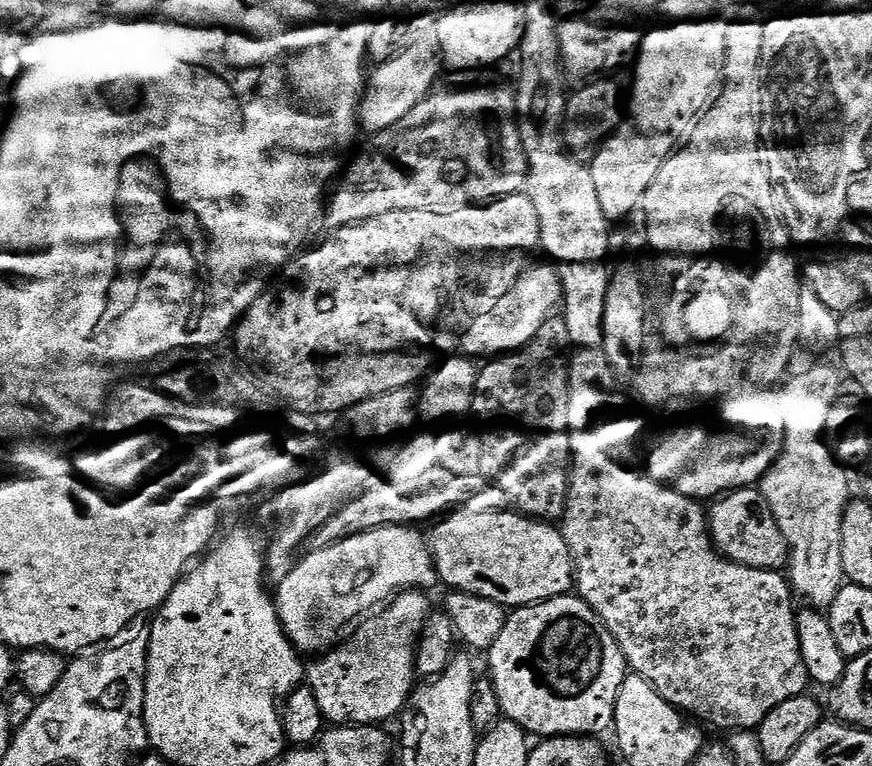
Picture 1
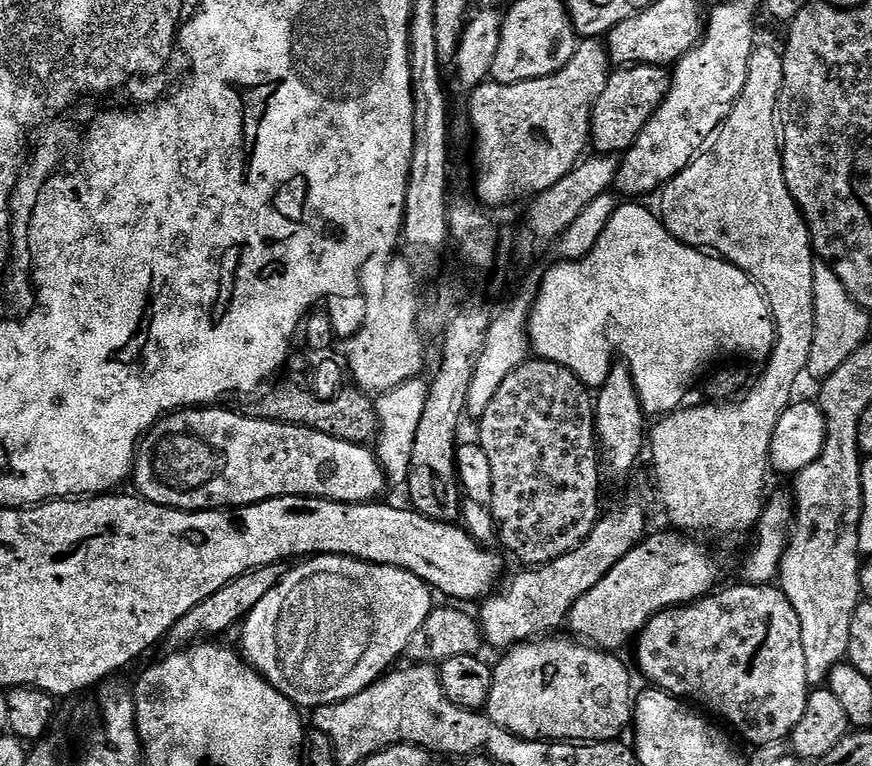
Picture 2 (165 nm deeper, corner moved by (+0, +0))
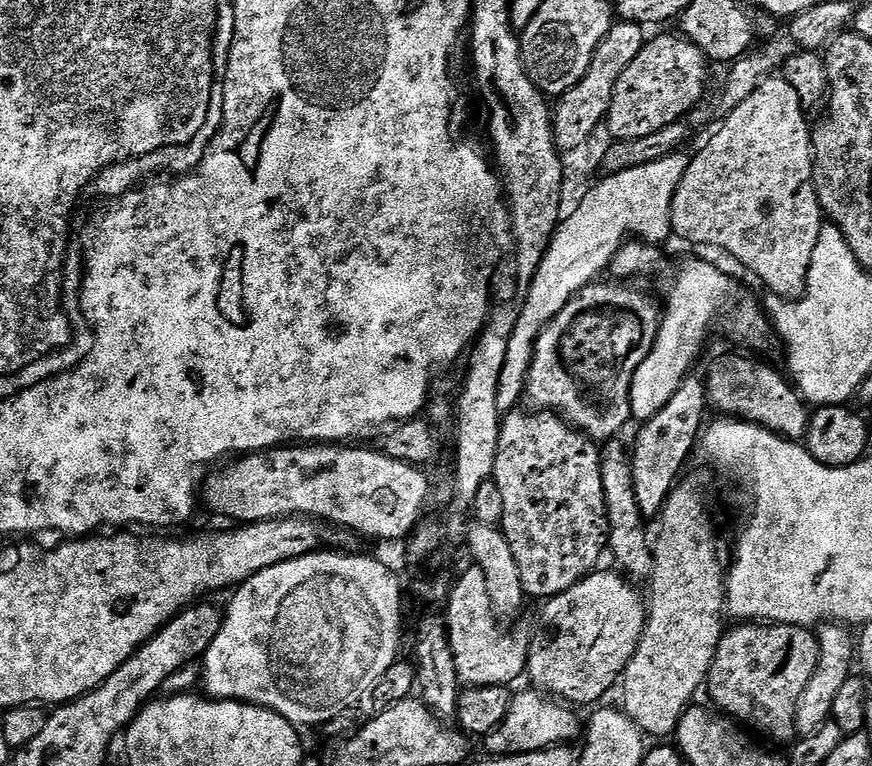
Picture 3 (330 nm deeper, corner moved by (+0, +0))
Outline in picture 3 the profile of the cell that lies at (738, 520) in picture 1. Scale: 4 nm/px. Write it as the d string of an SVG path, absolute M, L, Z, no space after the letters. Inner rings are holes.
M597 570L584 580L579 580L570 590L552 597L543 605L532 645L526 648L526 676L532 679L537 689L567 702L569 705L592 704L600 700L612 688L612 683L621 679L628 661L636 653L640 635L646 623L646 604L631 588L633 585L619 571Z

